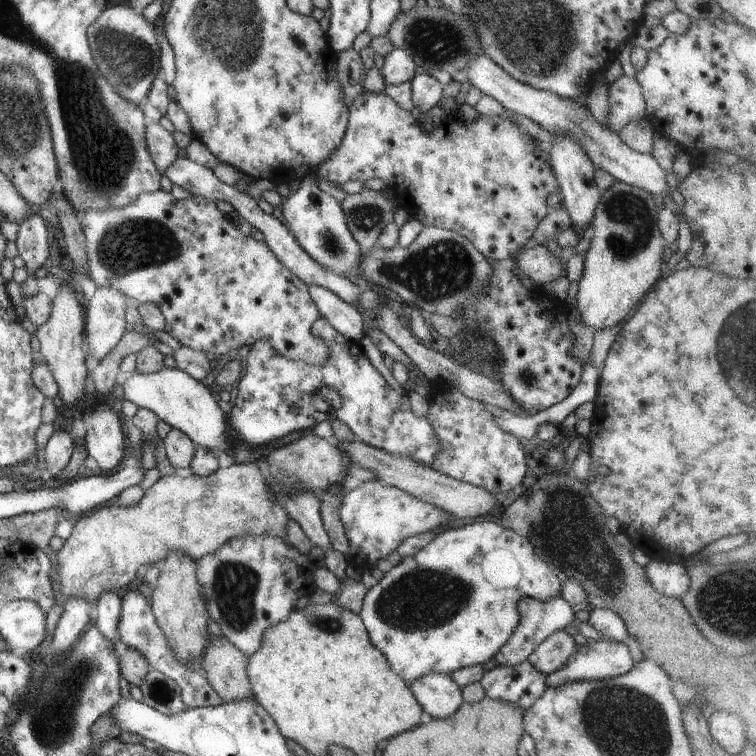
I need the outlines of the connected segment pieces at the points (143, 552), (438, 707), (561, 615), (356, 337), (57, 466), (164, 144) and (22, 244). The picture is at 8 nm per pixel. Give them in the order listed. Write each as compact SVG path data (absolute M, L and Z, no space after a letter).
M233 463L204 477L164 475L144 490L141 500L135 506L99 506L86 514L74 517L69 537L55 554L59 590L65 598L75 596L95 603L103 592L123 592L135 577L139 566L147 567L157 560L163 560L169 552L181 552L191 560L196 560L215 552L230 538L268 536L283 539L285 524L289 519L281 501L274 497L267 486L262 466L258 464Z
M429 672L408 683L421 710L431 718L451 716L464 702L460 688L447 674Z
M559 595L549 598L549 600L543 600L543 602L533 598L523 597L518 600L517 610L519 611L519 622L517 622L517 626L513 628L511 636L507 638L507 642L504 642L492 656L499 666L515 666L515 664L523 662L533 652L533 648L537 644L545 640L549 634L553 634L555 630L562 630L568 624L575 626L577 632L587 639L603 639L603 636L597 630L591 628L587 622L578 623L573 616L574 612L571 610L570 604Z
M306 286L311 300L317 306L321 317L347 340L358 342L364 337L361 313L343 302L333 292L318 286Z
M62 426L53 431L43 448L42 472L45 477L57 477L73 452L73 439Z
M146 121L145 144L157 172L163 174L167 166L171 166L171 162L177 158L178 148L171 133L163 129L158 122Z
M30 214L21 224L14 240L19 258L29 274L41 268L48 258L47 233L44 220L35 214Z

